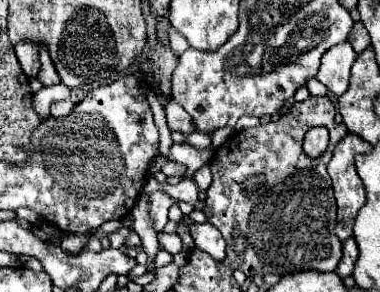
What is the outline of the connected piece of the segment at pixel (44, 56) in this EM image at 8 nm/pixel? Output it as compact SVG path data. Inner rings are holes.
M41 45L41 71L37 75L37 79L43 83L43 85L55 85L59 83L59 75L51 63L51 57L49 57L49 51L47 47Z

